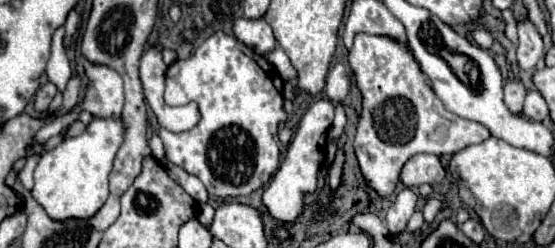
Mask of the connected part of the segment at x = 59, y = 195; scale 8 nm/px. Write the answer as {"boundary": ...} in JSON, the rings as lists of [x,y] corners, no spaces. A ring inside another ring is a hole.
{"boundary":[[[92,119],[86,131],[74,139],[64,139],[54,149],[46,151],[34,169],[32,197],[50,219],[90,219],[108,199],[108,177],[112,161],[122,145],[124,127],[120,119]]]}

